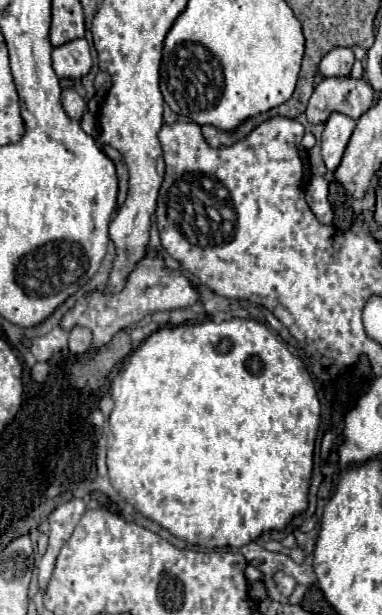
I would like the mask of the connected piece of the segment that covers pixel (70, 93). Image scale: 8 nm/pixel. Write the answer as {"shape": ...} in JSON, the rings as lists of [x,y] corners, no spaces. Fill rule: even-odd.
{"shape":[[[62,78],[60,80],[60,88],[62,88],[62,108],[64,108],[64,112],[72,120],[80,122],[82,120],[82,114],[86,112],[84,98],[74,90],[74,82],[70,78]]]}

